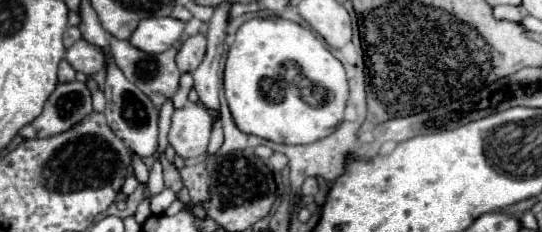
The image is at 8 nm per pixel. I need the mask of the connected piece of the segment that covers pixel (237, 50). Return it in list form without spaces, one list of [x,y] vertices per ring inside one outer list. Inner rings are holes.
[[[277,16],[251,18],[237,30],[223,86],[237,128],[277,144],[311,144],[329,136],[343,122],[349,96],[343,64],[309,28]]]

